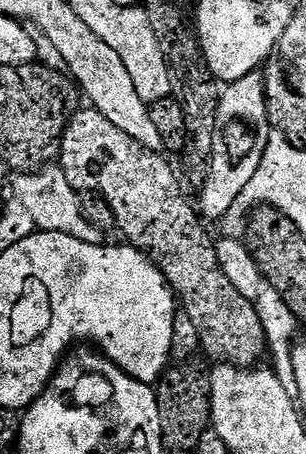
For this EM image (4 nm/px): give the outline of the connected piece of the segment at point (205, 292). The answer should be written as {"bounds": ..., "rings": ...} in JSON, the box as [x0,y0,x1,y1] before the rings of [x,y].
{"bounds":[61,107,268,367],"rings":[[[87,107],[76,112],[68,120],[67,130],[63,133],[61,150],[61,166],[68,176],[69,183],[78,191],[88,189],[91,193],[100,193],[107,200],[119,229],[126,240],[136,249],[146,253],[159,269],[162,270],[168,283],[175,290],[178,300],[189,319],[193,319],[193,327],[199,332],[199,343],[202,352],[211,357],[219,357],[220,362],[244,367],[254,366],[268,352],[265,327],[258,318],[256,302],[241,295],[233,283],[225,275],[218,263],[218,247],[216,238],[207,234],[208,226],[201,220],[196,206],[187,202],[184,186],[176,166],[171,166],[162,156],[162,152],[147,149],[146,146],[130,138],[125,131],[115,127],[113,123],[94,107]]]}

